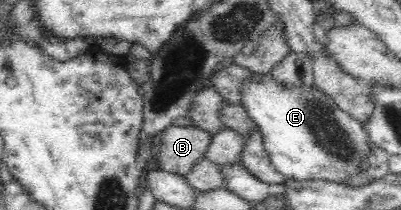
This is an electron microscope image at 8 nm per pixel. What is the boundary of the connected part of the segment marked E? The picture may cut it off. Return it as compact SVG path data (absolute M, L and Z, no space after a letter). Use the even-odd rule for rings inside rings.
M259 75L255 81L245 82L242 89L242 105L249 117L257 123L259 132L263 135L263 145L269 153L272 166L287 181L303 183L308 181L325 181L343 183L357 177L363 165L367 163L371 154L368 134L360 120L349 116L340 110L329 96L319 89L287 89L273 81L271 75Z

